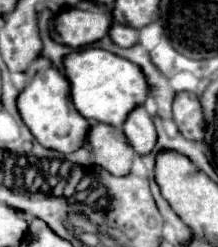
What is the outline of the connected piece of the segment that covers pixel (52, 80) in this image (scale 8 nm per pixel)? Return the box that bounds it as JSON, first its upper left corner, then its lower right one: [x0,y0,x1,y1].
[17,68,89,152]

